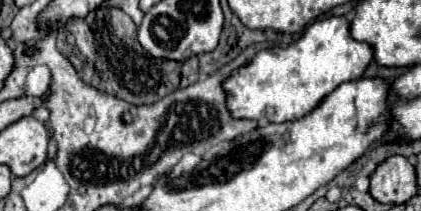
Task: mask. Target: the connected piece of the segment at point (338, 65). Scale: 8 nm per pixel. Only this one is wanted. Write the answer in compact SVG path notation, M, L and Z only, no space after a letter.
M329 16L315 20L289 48L261 50L247 66L225 80L231 116L251 120L267 116L269 122L297 120L315 110L339 84L361 78L373 60L373 48L367 42L353 40L349 26L345 16Z

